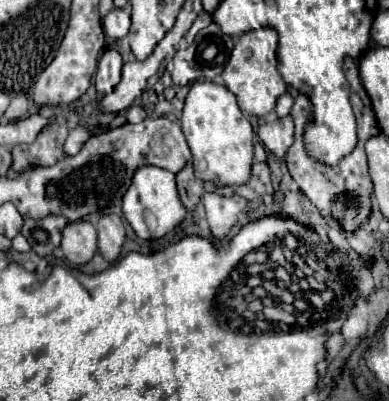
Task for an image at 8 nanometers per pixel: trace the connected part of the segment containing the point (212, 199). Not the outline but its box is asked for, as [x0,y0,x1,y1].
[202,193,246,239]

